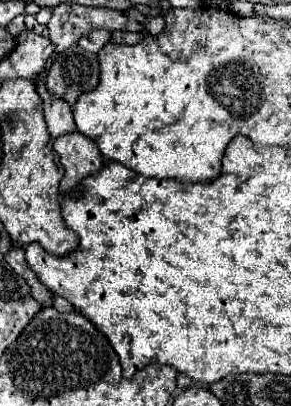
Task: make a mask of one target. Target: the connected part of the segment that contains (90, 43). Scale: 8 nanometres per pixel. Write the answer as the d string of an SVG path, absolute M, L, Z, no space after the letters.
M92 31L90 35L86 35L86 39L80 39L80 47L84 47L86 51L92 51L92 53L98 53L100 47L110 41L112 33L110 31Z

